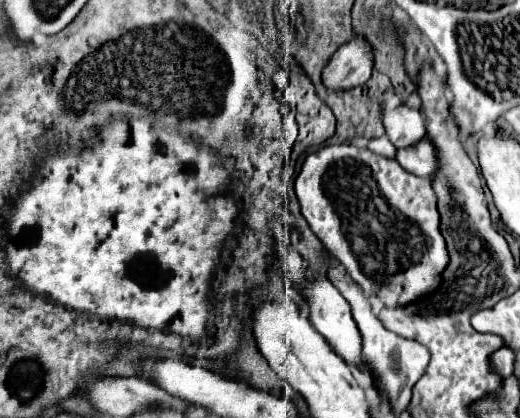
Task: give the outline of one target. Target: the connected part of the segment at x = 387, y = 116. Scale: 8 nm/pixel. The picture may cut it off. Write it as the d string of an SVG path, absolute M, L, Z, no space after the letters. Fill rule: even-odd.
M400 104L398 108L384 112L384 128L388 132L390 142L400 150L418 144L426 136L424 120L418 110Z

